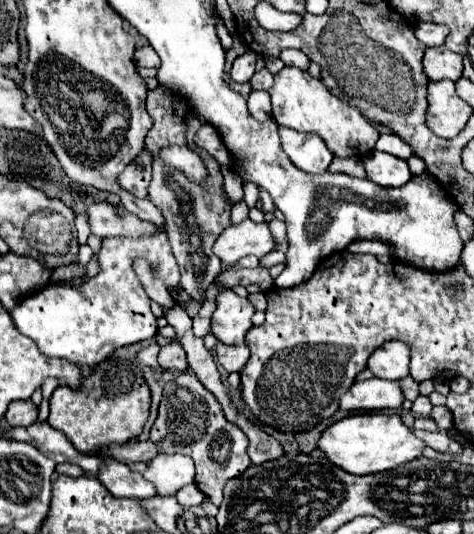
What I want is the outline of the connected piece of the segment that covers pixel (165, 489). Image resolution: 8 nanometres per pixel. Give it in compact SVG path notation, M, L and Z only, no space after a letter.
M158 454L146 462L144 478L158 488L160 496L174 496L182 486L194 482L194 462L182 454Z

